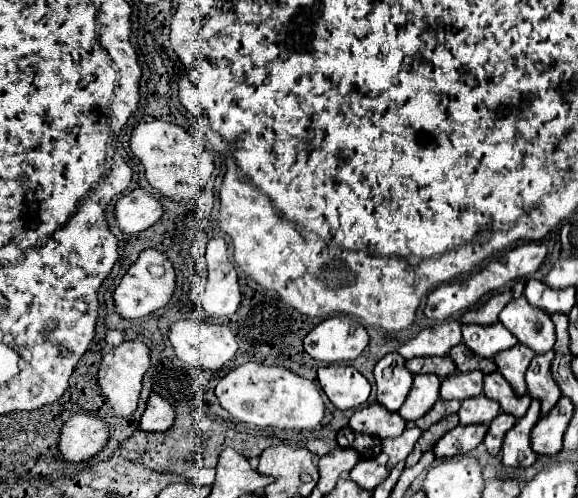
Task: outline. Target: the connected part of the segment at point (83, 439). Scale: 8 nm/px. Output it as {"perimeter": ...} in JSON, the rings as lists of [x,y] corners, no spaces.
{"perimeter":[[[78,412],[60,430],[60,454],[68,462],[96,456],[110,438],[110,424],[98,412]]]}

